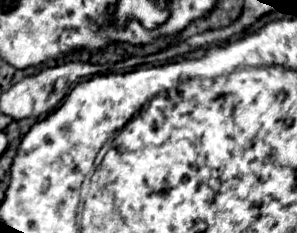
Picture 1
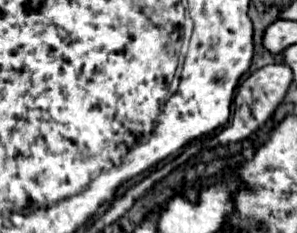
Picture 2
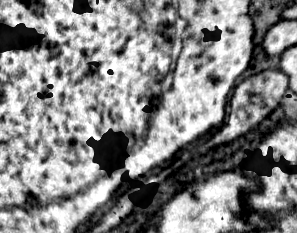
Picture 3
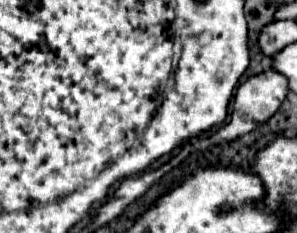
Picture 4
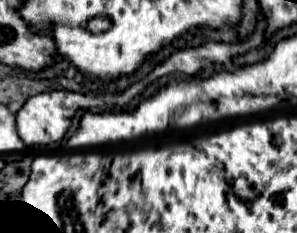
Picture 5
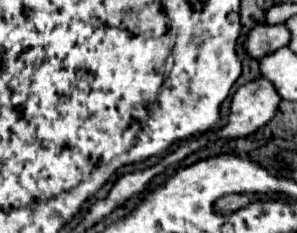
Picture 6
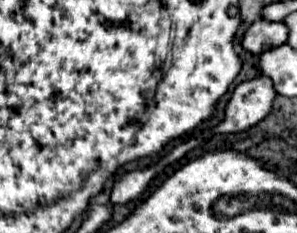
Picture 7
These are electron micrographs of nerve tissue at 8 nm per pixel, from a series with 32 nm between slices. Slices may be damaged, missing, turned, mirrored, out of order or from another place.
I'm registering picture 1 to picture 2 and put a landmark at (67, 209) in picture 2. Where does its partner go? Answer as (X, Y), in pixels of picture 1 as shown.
(262, 56)

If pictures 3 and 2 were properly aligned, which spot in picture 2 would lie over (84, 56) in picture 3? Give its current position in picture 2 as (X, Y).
(87, 57)

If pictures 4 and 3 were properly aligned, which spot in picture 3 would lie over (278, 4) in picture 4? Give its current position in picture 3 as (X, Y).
(282, 4)

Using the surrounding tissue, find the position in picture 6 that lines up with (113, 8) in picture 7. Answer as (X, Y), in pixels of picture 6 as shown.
(109, 12)

